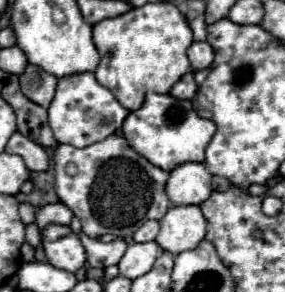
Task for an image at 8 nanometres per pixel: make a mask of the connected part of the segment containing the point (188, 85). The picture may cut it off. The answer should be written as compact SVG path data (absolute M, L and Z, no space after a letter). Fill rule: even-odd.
M188 72L188 74L184 74L174 86L172 86L172 90L170 90L170 94L174 96L174 98L178 98L178 100L192 100L192 96L196 94L196 82L194 82L194 74L192 72Z

